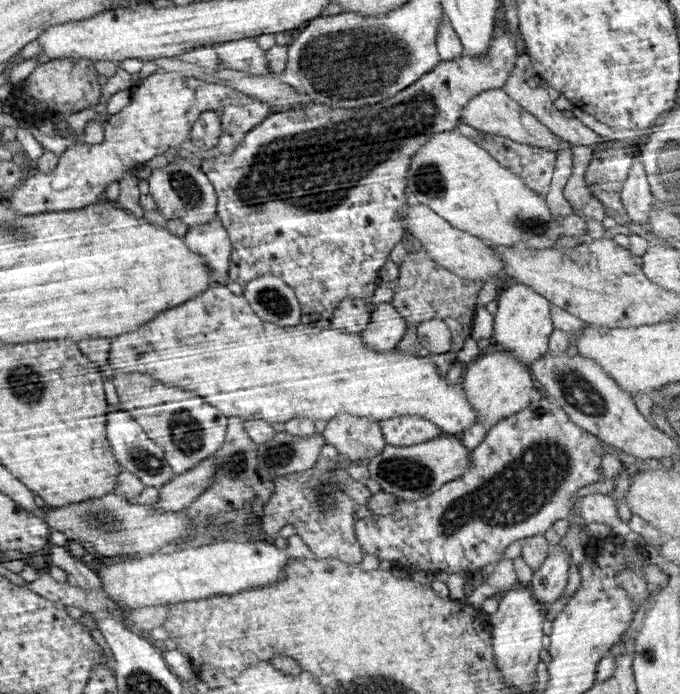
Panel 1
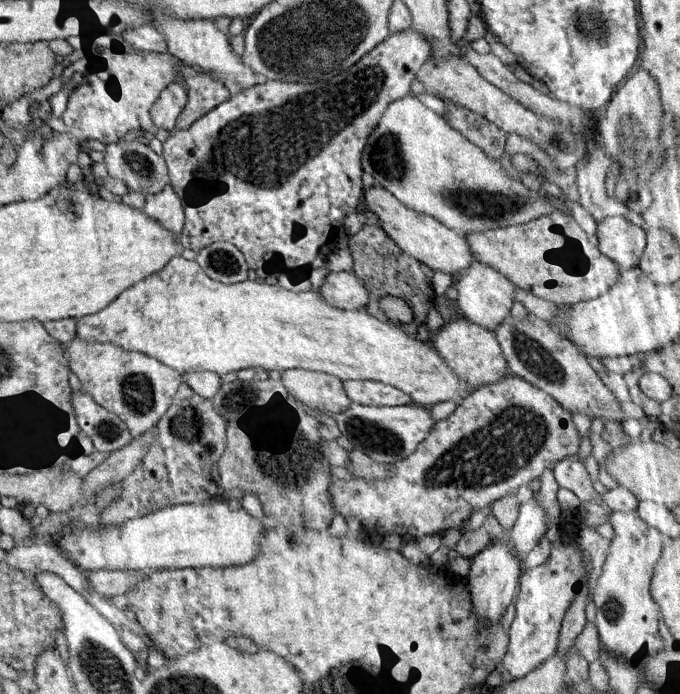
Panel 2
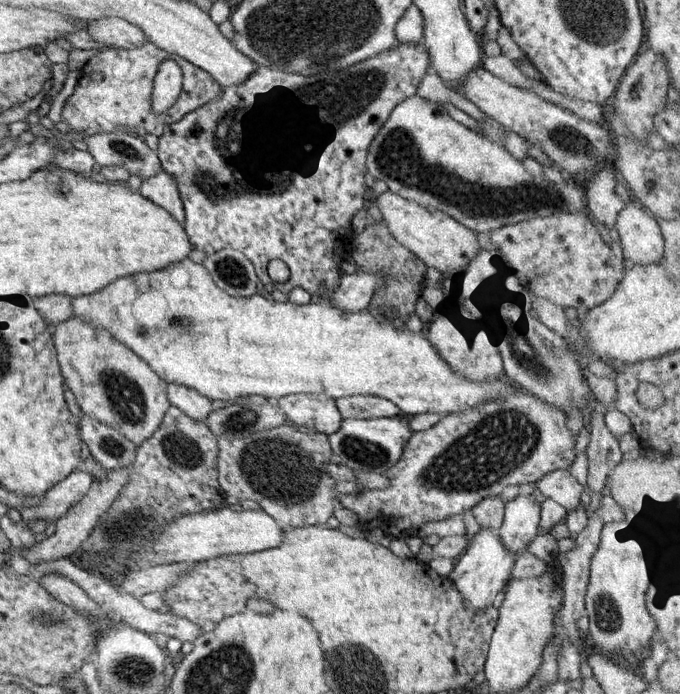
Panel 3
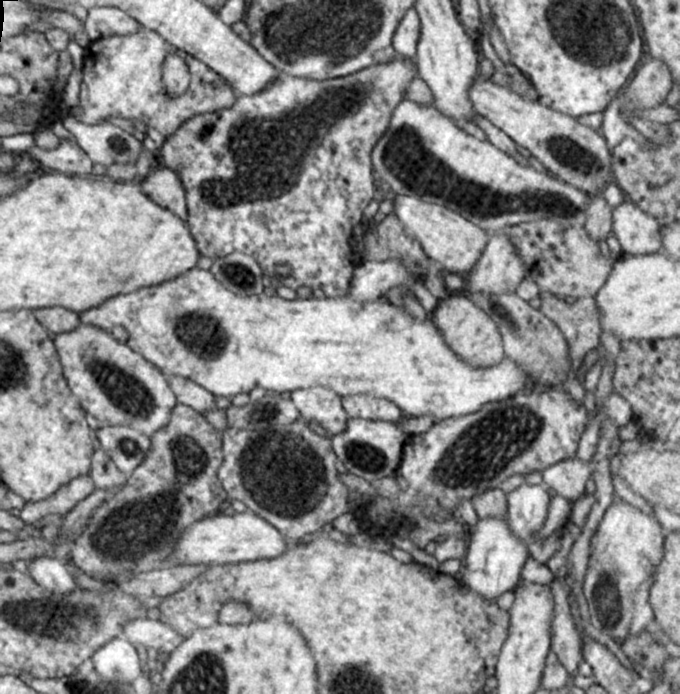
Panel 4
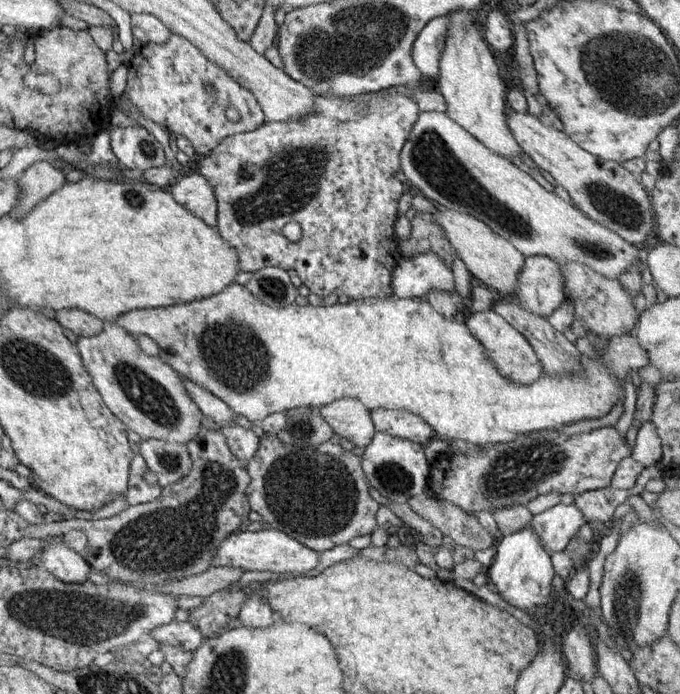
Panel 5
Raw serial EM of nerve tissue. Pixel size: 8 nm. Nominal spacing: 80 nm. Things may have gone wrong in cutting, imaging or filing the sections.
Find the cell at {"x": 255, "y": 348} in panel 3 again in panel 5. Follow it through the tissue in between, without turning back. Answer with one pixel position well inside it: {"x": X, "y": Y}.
{"x": 259, "y": 361}

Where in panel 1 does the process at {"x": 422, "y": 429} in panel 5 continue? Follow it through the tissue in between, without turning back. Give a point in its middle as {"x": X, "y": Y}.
{"x": 410, "y": 430}

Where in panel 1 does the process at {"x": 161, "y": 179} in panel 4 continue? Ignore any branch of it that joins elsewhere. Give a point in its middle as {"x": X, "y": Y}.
{"x": 210, "y": 242}

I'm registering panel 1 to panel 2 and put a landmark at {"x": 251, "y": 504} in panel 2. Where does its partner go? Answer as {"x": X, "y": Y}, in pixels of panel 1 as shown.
{"x": 293, "y": 541}

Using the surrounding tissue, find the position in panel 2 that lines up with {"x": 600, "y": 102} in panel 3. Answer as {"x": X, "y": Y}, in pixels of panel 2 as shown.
{"x": 597, "y": 113}

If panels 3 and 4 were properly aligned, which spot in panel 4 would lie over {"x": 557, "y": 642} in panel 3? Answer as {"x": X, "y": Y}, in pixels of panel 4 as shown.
{"x": 561, "y": 642}

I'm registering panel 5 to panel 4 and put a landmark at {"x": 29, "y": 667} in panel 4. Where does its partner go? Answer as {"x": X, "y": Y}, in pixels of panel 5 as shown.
{"x": 41, "y": 661}

